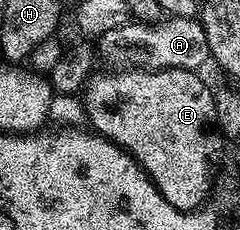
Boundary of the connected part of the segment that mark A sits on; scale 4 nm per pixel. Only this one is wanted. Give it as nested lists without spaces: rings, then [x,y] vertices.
[[[168,16],[151,24],[130,20],[125,26],[110,28],[110,32],[100,35],[98,39],[98,58],[101,63],[104,61],[108,65],[105,67],[108,68],[130,70],[182,68],[183,70],[199,71],[200,65],[204,61],[207,63],[210,55],[206,32],[201,22],[195,17]]]

